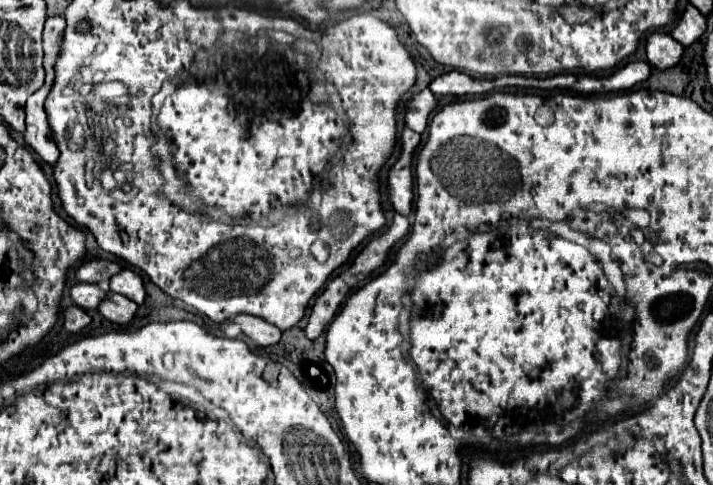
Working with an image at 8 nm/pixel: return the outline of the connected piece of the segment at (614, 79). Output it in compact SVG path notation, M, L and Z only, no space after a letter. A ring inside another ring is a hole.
M630 62L622 68L618 68L612 76L602 78L606 92L624 92L634 88L636 84L648 80L652 66L648 62Z

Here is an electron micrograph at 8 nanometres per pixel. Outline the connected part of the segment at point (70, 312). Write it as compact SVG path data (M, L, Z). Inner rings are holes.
M68 306L62 310L62 316L64 316L64 322L62 322L62 328L66 332L78 332L82 330L84 326L90 324L90 316L78 308L78 306Z

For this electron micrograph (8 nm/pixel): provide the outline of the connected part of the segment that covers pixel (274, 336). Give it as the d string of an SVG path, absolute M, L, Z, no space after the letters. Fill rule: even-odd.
M238 314L238 316L234 318L234 322L240 324L242 332L244 332L252 342L256 342L256 344L262 346L262 348L266 348L266 346L274 346L274 344L280 342L282 332L280 332L276 326L268 324L266 320L258 318L258 316Z

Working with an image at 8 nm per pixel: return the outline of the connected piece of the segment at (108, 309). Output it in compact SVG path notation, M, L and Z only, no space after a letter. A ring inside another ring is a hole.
M108 292L104 296L104 302L100 302L98 306L98 312L110 320L110 322L116 322L116 324L128 324L132 318L134 318L134 312L136 312L138 304L120 296L120 294L114 294L114 292Z

